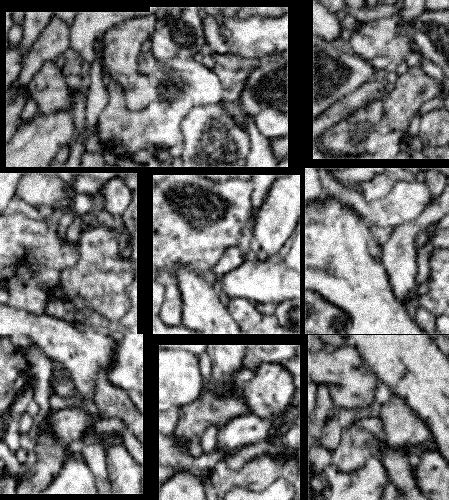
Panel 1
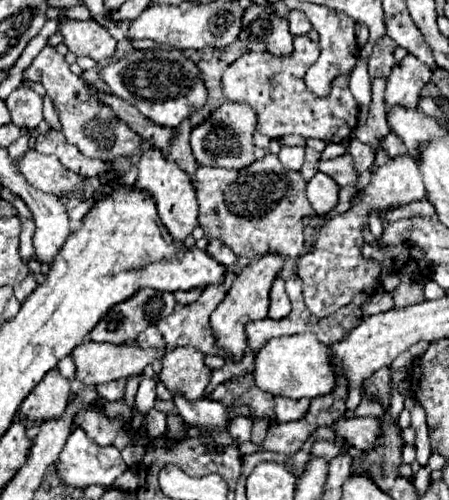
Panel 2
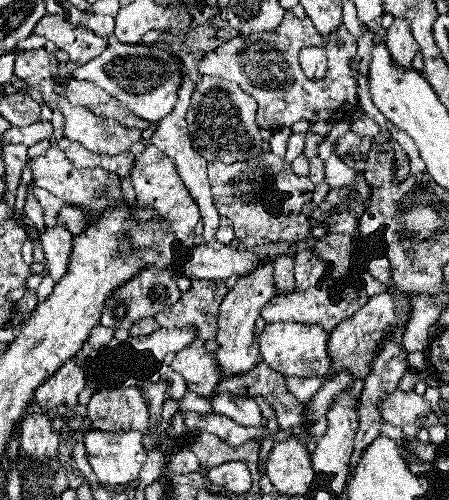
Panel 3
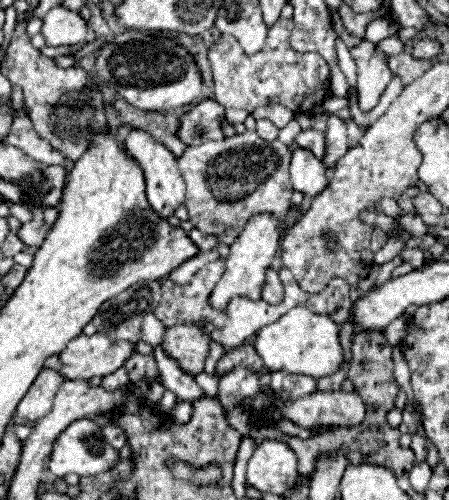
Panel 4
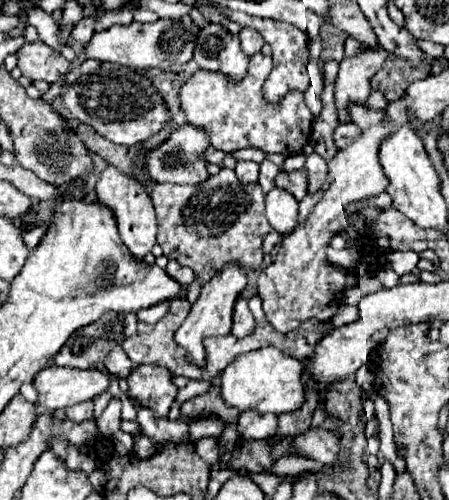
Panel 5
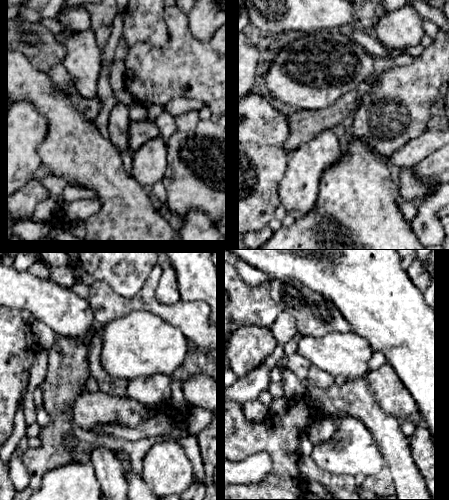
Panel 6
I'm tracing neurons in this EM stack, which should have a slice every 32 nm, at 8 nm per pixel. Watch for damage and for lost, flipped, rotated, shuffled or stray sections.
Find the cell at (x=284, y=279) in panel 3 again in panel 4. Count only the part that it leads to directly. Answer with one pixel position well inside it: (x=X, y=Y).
(x=273, y=293)

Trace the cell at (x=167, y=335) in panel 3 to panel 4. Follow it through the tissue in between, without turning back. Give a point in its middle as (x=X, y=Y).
(x=88, y=356)

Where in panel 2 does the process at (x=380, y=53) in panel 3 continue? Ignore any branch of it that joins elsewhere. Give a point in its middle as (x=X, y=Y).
(x=445, y=169)

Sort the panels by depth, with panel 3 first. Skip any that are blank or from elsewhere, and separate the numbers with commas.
3, 1, 2, 5, 6, 4

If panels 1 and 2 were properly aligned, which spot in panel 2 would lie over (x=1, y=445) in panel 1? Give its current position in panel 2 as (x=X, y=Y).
(x=435, y=454)

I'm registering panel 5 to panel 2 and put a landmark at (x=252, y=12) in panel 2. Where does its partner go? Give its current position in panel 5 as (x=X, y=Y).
(x=204, y=29)

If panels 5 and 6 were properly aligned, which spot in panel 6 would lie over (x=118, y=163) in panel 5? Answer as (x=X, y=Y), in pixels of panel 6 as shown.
(x=321, y=128)

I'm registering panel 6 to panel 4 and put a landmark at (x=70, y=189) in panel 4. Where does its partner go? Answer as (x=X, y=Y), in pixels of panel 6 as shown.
(x=392, y=188)

